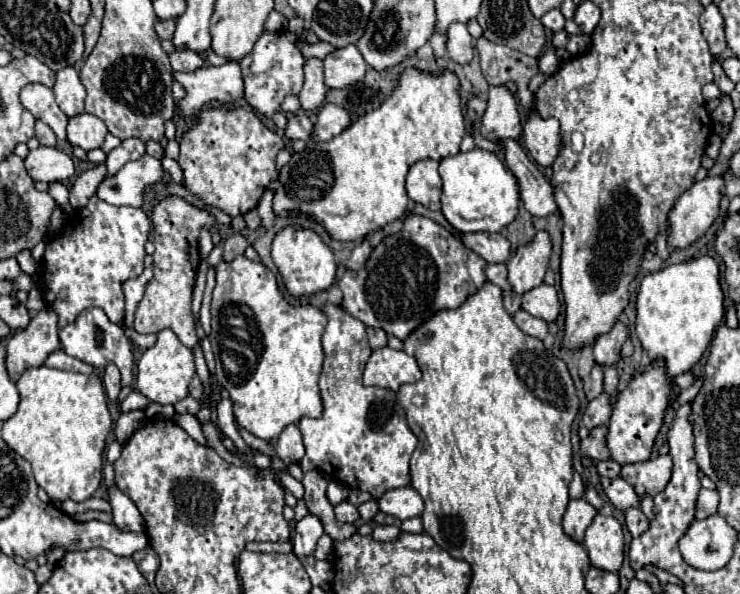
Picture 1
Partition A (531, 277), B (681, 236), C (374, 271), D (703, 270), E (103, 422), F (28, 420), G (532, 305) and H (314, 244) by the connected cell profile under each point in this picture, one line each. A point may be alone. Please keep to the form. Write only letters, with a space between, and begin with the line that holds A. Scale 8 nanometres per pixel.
A
B
C
D
E F
G
H

